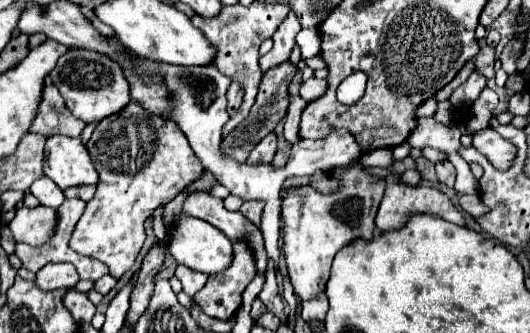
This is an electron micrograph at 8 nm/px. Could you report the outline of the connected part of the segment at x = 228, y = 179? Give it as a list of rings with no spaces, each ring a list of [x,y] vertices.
[[[140,59],[138,65],[144,73],[162,73],[166,77],[166,87],[172,95],[174,109],[172,119],[178,123],[178,127],[184,131],[186,139],[190,141],[190,147],[194,149],[196,157],[202,161],[204,169],[210,171],[230,193],[248,199],[262,199],[268,207],[268,216],[261,216],[260,231],[264,238],[267,256],[274,261],[274,267],[279,271],[280,237],[280,191],[286,177],[284,169],[276,169],[272,165],[246,165],[238,163],[234,159],[224,157],[220,143],[222,143],[222,127],[228,121],[226,113],[226,91],[230,87],[230,79],[222,75],[216,67],[174,67],[168,63],[156,63],[156,61],[144,61]]]

